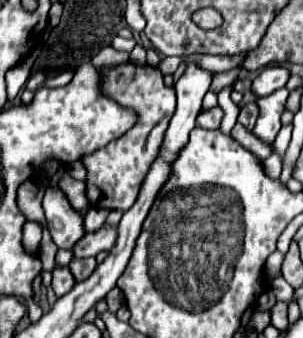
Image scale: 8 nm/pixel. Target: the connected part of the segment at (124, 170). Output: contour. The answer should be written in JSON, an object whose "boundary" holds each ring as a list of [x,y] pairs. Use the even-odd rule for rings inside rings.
{"boundary":[[[135,62],[107,66],[99,70],[99,86],[101,86],[101,94],[115,100],[119,106],[131,104],[131,110],[137,114],[137,122],[121,138],[81,158],[87,170],[87,180],[85,180],[87,198],[89,204],[95,206],[97,210],[105,208],[105,210],[125,212],[135,204],[141,184],[149,172],[149,166],[157,158],[157,152],[163,144],[169,118],[175,112],[175,88],[165,86],[163,74],[157,68],[149,64],[135,64]]]}

